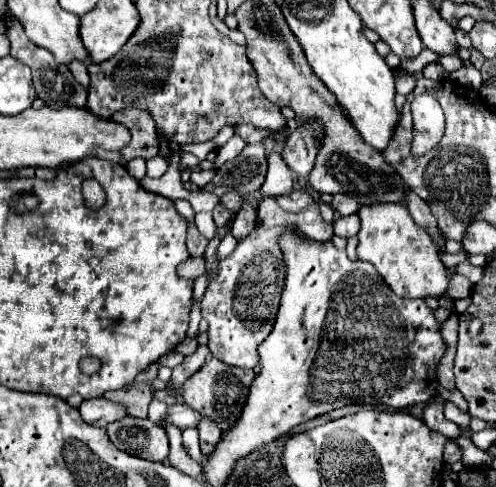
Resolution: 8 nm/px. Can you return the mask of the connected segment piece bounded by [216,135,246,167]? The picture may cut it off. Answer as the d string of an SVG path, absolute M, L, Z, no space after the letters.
M234 135L226 145L222 145L222 147L218 149L218 155L216 155L216 167L220 167L220 165L226 163L226 161L236 159L236 157L242 153L244 147L246 147L246 141L244 141L240 135Z

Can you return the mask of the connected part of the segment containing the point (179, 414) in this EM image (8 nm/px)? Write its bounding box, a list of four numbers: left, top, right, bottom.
[162,403,200,429]

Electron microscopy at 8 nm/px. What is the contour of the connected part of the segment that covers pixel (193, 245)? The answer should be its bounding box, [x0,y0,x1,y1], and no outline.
[186,225,208,255]

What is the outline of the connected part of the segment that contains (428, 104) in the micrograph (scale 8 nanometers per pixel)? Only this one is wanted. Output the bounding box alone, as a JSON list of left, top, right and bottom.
[412,95,444,155]

